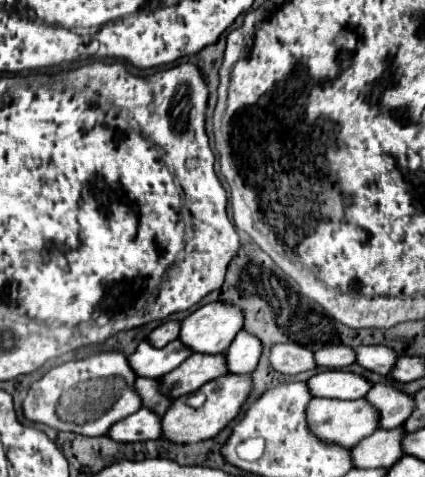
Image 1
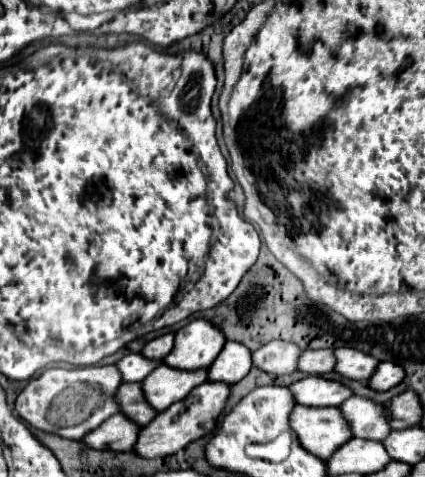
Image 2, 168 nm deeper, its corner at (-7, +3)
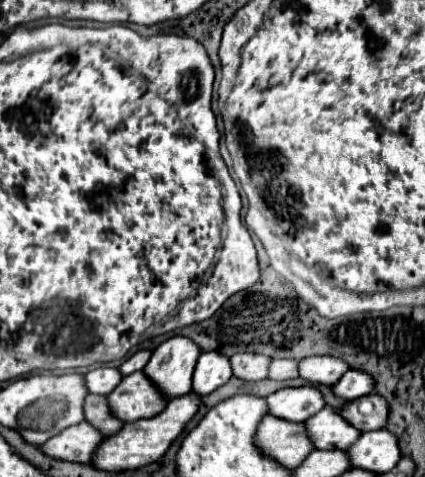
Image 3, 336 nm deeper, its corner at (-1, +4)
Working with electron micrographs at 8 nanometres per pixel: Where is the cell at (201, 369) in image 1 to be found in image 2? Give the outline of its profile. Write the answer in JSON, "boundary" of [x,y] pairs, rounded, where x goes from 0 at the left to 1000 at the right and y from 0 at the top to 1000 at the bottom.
{"boundary":[[[372,765],[339,799],[329,803],[339,811],[339,832],[348,832],[348,849],[367,857],[372,866],[395,857],[405,845],[428,841],[461,807],[485,799],[485,774],[428,782],[419,774],[395,774],[395,765]]]}

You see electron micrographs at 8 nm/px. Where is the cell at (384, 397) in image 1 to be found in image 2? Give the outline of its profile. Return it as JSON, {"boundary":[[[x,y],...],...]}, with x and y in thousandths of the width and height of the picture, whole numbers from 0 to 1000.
{"boundary":[[[824,832],[800,849],[800,866],[819,887],[828,916],[899,925],[922,899],[913,887],[908,853],[899,845],[880,845],[856,832]]]}

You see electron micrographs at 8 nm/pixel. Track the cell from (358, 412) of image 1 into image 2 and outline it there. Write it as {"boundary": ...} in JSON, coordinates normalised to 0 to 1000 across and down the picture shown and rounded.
{"boundary":[[[696,849],[682,866],[682,899],[725,950],[767,966],[809,925],[824,920],[824,899],[809,887],[800,857],[725,857]]]}

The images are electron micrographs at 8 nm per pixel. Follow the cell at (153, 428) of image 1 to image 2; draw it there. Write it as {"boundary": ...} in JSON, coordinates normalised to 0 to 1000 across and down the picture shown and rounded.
{"boundary":[[[273,866],[254,874],[226,904],[198,912],[188,925],[207,933],[212,941],[231,945],[311,945],[320,920],[325,920],[329,895],[296,878],[287,866]]]}

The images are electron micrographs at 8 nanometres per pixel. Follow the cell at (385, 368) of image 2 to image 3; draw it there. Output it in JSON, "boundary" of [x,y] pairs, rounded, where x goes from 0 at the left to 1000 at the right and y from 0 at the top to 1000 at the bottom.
{"boundary":[[[819,776],[795,805],[786,805],[786,826],[809,839],[838,839],[880,822],[880,792],[856,776]]]}

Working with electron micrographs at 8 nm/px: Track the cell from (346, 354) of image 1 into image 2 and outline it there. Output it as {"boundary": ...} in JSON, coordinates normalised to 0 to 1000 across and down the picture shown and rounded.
{"boundary":[[[748,732],[748,736],[715,736],[701,757],[701,778],[725,786],[758,786],[784,778],[791,753],[786,732]]]}

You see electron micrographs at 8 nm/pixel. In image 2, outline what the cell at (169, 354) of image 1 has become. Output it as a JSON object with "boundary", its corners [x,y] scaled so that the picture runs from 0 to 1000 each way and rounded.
{"boundary":[[[301,740],[273,761],[287,803],[325,803],[372,765],[381,765],[381,757],[344,757],[344,748],[329,748],[329,740]]]}

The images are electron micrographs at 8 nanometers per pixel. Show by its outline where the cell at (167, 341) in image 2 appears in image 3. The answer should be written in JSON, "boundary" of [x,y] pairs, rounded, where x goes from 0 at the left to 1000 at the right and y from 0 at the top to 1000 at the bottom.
{"boundary":[[[325,734],[320,742],[311,742],[311,746],[282,767],[282,780],[287,780],[292,788],[301,788],[301,784],[311,784],[311,780],[320,780],[320,776],[334,776],[334,771],[348,763],[353,746],[358,746],[358,734]]]}

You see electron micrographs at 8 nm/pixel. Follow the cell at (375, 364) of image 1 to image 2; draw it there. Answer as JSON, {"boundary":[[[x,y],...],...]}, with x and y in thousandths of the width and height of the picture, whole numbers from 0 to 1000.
{"boundary":[[[819,727],[786,732],[786,748],[791,748],[786,778],[828,799],[861,799],[889,765],[889,757],[880,748],[842,736],[842,732],[819,732]]]}

